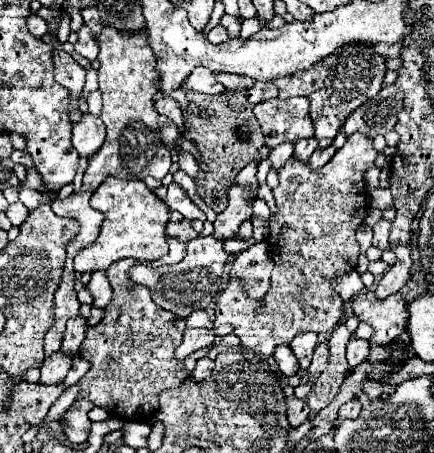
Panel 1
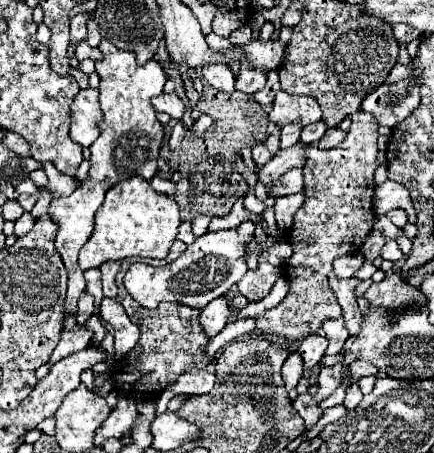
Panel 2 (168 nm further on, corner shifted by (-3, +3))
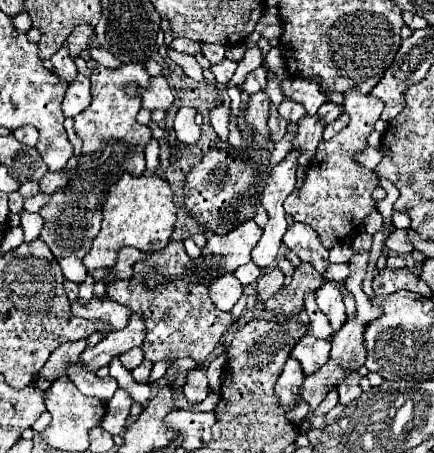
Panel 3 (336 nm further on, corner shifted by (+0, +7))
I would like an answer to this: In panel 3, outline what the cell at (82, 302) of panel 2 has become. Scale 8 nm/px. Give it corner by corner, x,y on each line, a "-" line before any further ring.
87,275
87,279
79,285
79,297
77,297
79,303
85,305
85,301
89,301
93,297
93,283
95,283
95,279
91,275

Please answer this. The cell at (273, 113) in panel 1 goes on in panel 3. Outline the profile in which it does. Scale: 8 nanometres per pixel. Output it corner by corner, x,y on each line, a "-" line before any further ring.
287,77
281,83
281,91
283,91
283,97
287,97
295,103
301,103
305,107
307,115
311,115
311,117
327,101
327,97
319,91
315,81
301,81
297,77

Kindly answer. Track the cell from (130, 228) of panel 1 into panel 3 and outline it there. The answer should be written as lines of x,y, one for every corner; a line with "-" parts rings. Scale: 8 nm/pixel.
125,173
115,185
109,187
109,193
105,195
105,205
101,209
103,209
101,231
95,237
91,251
83,259
87,271
113,267
113,253
121,247
135,247
147,255
163,249
169,243
177,215
173,191
169,183
159,175
133,177

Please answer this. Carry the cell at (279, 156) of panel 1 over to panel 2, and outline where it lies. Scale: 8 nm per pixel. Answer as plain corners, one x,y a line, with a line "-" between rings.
296,123
284,125
282,135
280,135
280,149
288,149
288,147
296,145
296,141
300,141
300,131
302,131
302,127

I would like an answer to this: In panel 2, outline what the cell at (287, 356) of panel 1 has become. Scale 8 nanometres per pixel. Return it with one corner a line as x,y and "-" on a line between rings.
294,351
294,353
290,353
290,357
286,359
286,363
282,367
282,379
284,379
286,391
290,391
290,389
294,389
298,385
302,373
304,373
304,365
300,361
300,353

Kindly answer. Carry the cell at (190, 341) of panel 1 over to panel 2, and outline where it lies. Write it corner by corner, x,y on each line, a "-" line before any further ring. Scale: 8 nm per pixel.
218,297
218,299
210,301
206,305
206,309
200,313
200,325
204,327
206,335
208,337
218,335
226,327
232,311
234,309
232,309
232,305
230,305
230,301
226,297

